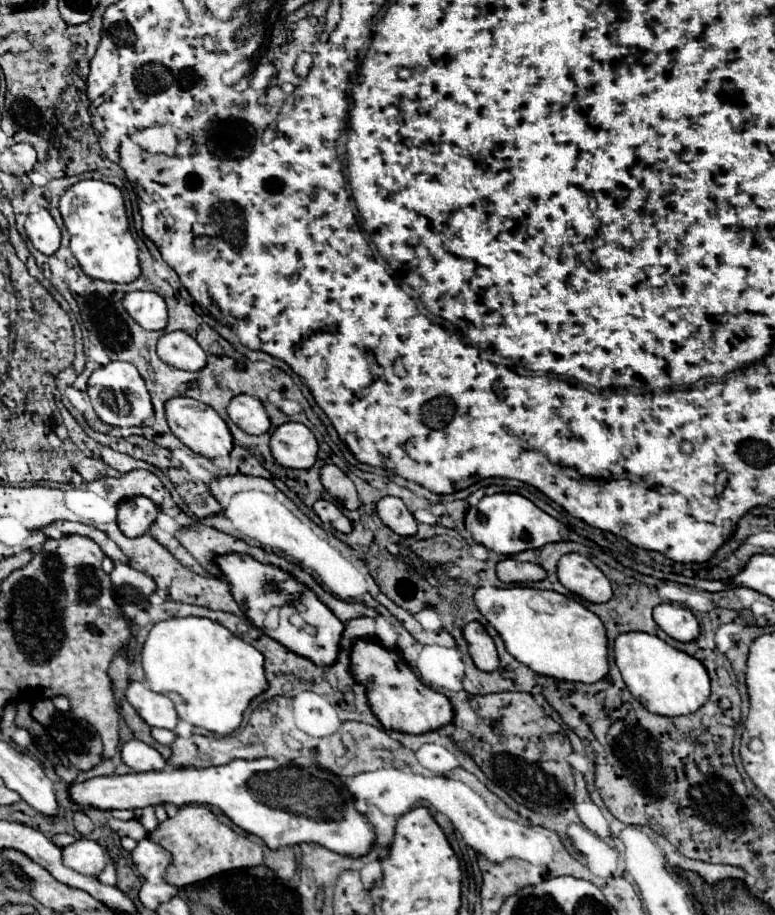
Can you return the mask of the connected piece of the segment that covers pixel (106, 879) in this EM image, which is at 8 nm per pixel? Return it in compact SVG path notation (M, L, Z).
M108 862L108 864L106 864L106 868L104 868L104 870L102 870L102 874L98 876L98 880L100 880L102 884L116 886L116 868L114 868L114 864L112 864L112 862Z

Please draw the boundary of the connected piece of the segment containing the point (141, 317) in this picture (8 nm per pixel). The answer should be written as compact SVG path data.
M128 292L122 300L126 312L146 330L164 330L168 322L166 302L156 292Z

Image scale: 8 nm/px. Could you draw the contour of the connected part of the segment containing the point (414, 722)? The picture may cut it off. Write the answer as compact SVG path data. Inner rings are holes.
M358 638L352 644L350 652L350 668L352 676L358 684L366 688L368 704L374 712L374 716L382 722L386 730L398 730L408 734L424 734L430 730L436 730L452 720L452 706L448 698L440 692L434 692L432 688L424 686L412 668L404 664L402 660L402 672L398 668L400 656L394 650L384 648L382 644L370 640L370 638Z

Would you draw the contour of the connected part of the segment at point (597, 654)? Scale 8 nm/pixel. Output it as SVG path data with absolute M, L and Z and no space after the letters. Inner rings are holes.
M526 586L478 588L476 608L496 628L506 650L536 674L592 684L608 674L608 638L602 620L580 602L552 590Z

